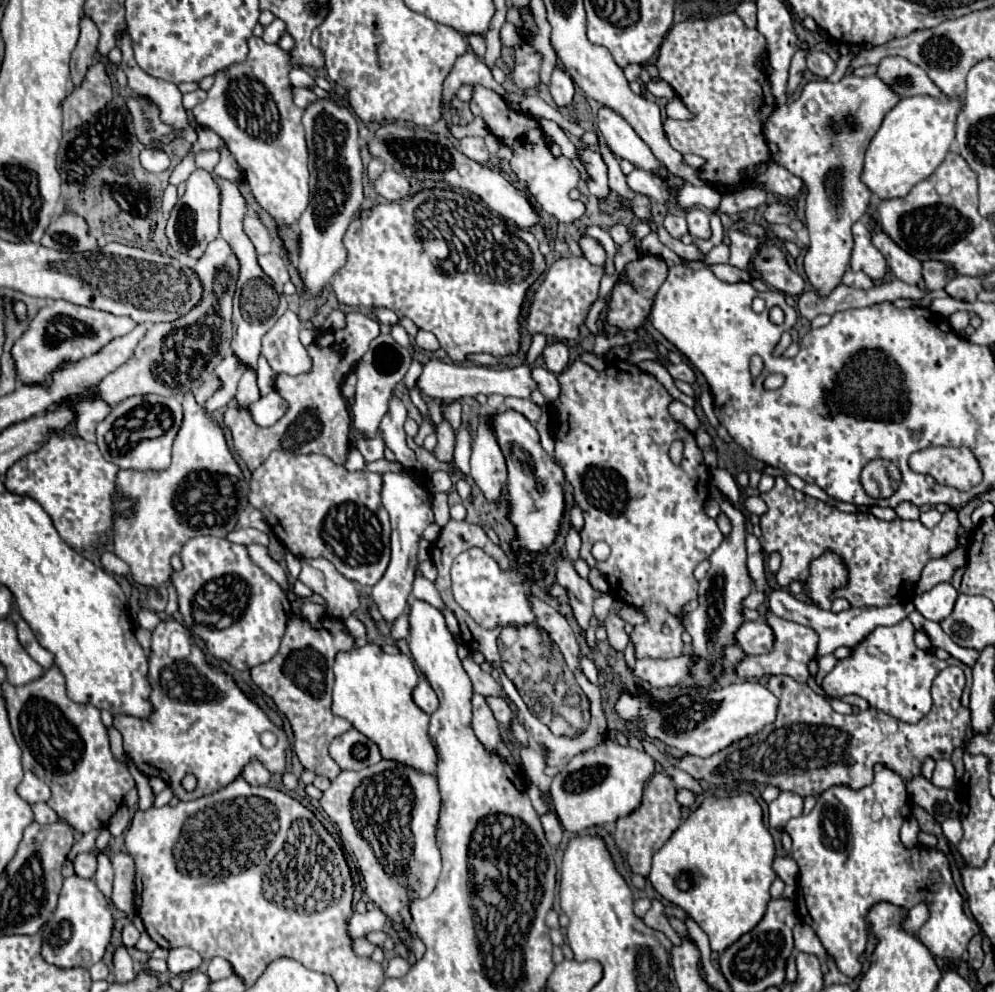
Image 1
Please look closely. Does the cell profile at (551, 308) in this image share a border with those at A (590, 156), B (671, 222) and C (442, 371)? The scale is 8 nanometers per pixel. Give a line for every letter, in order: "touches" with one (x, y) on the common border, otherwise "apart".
A: apart
B: apart
C: touches (541, 333)

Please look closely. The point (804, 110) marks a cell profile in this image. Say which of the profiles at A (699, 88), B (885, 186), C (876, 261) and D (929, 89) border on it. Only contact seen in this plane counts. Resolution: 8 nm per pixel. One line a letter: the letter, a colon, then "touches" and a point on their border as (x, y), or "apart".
A: touches (764, 123)
B: touches (866, 149)
C: touches (853, 241)
D: touches (889, 85)

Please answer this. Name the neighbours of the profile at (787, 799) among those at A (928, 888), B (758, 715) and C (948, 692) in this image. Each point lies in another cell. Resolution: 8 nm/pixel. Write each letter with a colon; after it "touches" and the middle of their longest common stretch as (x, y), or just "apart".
A: touches (790, 819)
B: apart
C: touches (793, 792)

